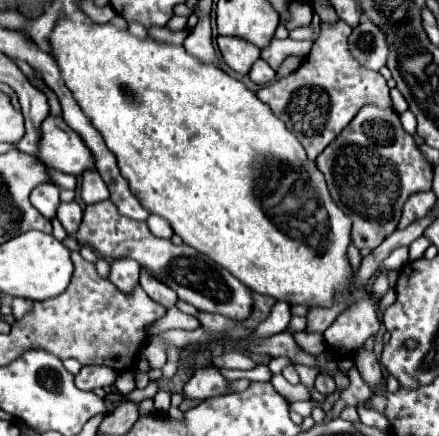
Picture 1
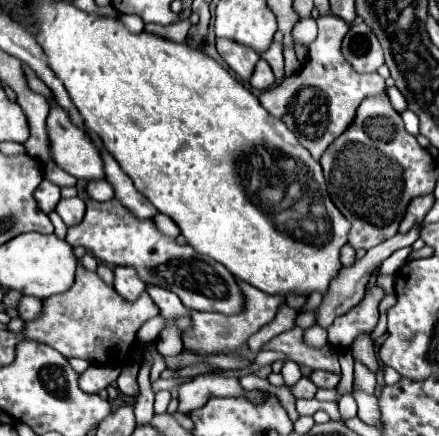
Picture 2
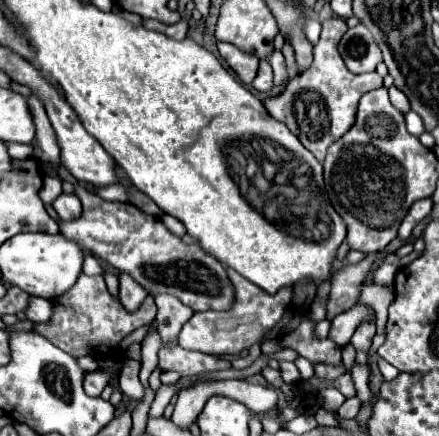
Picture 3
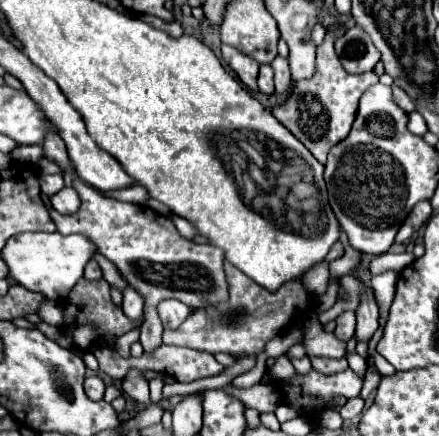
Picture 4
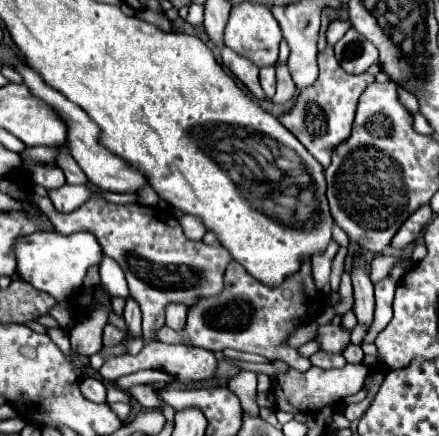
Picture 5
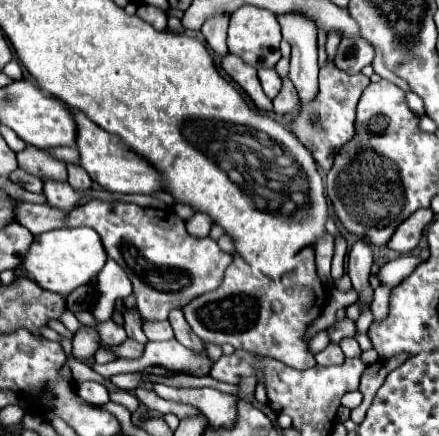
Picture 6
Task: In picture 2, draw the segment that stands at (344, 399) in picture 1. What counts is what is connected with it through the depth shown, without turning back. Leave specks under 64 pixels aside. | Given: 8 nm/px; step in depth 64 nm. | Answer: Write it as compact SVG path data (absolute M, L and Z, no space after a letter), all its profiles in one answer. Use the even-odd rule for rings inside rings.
M356 360L356 366L354 366L354 390L360 388L360 390L372 394L374 386L376 386L376 376L360 360Z

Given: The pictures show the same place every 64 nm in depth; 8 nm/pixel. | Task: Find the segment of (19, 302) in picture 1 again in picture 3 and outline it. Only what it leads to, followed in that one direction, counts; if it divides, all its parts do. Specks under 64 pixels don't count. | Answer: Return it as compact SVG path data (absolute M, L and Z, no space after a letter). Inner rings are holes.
M32 298L32 304L28 306L26 316L32 322L48 322L52 318L52 302L46 298Z

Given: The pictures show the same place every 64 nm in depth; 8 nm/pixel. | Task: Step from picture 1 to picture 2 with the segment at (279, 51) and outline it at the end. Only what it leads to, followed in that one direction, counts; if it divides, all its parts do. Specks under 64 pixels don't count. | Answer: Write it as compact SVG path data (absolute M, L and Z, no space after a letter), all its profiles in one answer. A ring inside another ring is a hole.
M272 42L272 46L262 54L262 58L272 66L276 80L284 78L284 56L282 56L282 44Z

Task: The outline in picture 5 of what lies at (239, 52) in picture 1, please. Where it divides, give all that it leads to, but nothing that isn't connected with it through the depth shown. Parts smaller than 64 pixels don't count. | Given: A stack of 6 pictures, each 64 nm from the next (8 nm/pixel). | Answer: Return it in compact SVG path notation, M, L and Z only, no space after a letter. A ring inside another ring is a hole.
M226 46L226 48L222 48L222 64L224 64L258 100L266 100L264 90L260 88L260 82L258 82L258 68L256 68L250 60L244 60L242 56L238 56L236 52L232 52L232 50Z

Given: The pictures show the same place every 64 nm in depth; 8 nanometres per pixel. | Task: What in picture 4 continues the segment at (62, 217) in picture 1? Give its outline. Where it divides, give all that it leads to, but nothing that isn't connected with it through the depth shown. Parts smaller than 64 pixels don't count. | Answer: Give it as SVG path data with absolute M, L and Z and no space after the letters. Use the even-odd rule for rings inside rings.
M64 186L60 192L56 192L52 198L52 208L60 214L74 214L80 208L80 196L72 186Z

